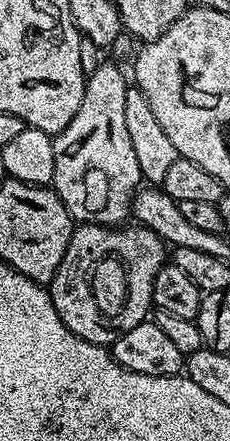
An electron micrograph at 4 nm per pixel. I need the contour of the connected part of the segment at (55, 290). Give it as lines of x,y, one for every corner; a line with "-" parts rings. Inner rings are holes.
85,223
82,230
73,230
70,241
66,245
66,253
62,257
64,267
58,265
50,284
50,294
54,301
54,309
58,309
58,317
78,337
82,337
91,343
110,345
126,329
134,329
139,323
140,317
134,313
134,309
144,309
150,305
150,285
141,279
139,275
122,275
123,264
118,261
107,261
99,252
90,251
90,243
85,239
83,231
96,231
97,223

